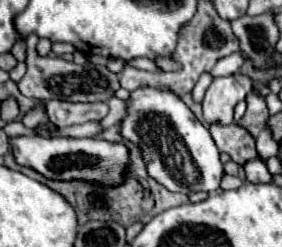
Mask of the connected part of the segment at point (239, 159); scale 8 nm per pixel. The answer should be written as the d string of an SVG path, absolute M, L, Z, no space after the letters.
M213 124L209 130L217 148L221 152L227 152L233 158L233 162L237 162L239 166L247 164L249 160L259 158L257 148L255 148L255 138L245 128L237 124L229 124L229 126Z

